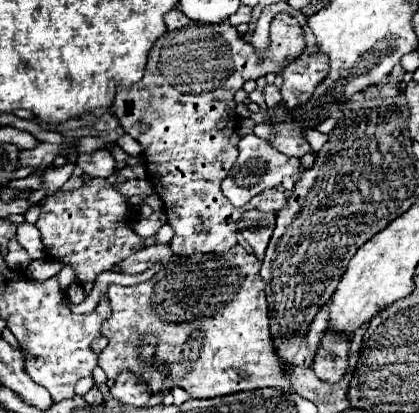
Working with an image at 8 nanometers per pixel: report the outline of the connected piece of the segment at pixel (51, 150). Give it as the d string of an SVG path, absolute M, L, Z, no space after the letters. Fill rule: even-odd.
M38 143L38 147L30 151L20 151L20 167L26 165L40 165L40 163L52 163L54 157L58 155L58 145L52 143Z

